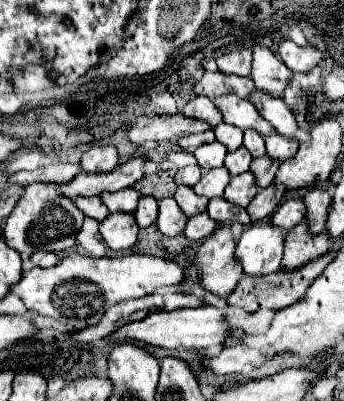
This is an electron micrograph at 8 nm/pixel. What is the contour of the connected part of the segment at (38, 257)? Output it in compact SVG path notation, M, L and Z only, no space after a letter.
M34 252L30 256L30 260L34 266L40 266L40 268L50 268L50 266L58 264L58 256L52 252Z

